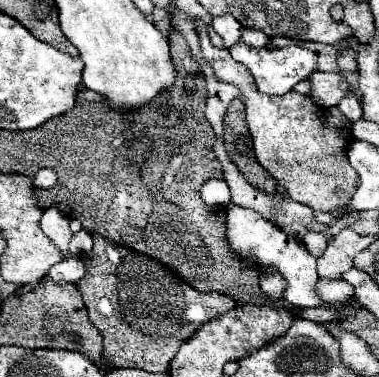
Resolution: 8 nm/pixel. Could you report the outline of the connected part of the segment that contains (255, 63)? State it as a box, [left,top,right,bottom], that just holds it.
[230,43,316,95]

